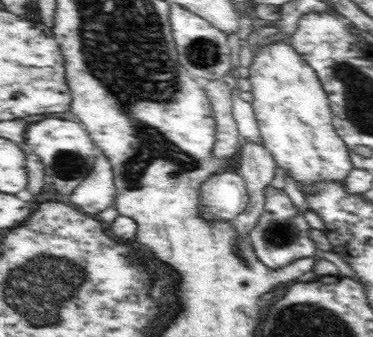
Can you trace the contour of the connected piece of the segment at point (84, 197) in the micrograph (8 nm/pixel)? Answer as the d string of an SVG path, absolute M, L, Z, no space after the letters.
M103 153L96 158L96 164L88 176L75 187L74 192L69 196L70 198L66 198L67 202L74 202L77 208L95 217L100 212L104 212L108 206L113 206L116 185L114 185L114 175L112 175L112 164Z

